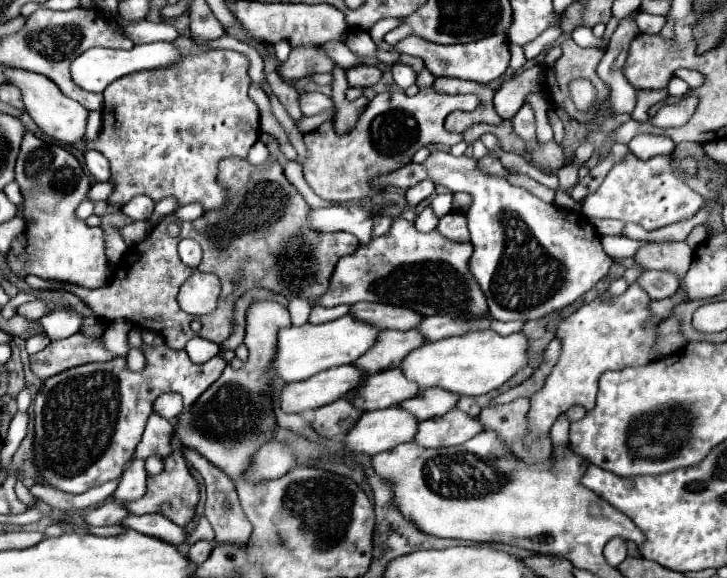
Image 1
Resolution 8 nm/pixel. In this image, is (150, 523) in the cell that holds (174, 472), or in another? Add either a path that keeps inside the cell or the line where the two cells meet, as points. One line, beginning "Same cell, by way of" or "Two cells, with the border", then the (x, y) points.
Two cells, with the border (130, 514), (141, 516), (145, 514), (160, 513), (161, 515), (167, 517), (167, 519), (170, 519), (173, 523), (176, 523), (177, 525), (184, 527)

